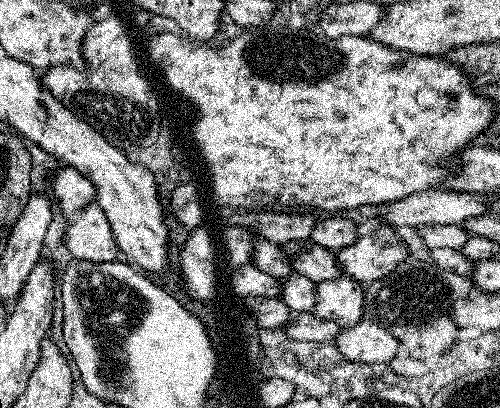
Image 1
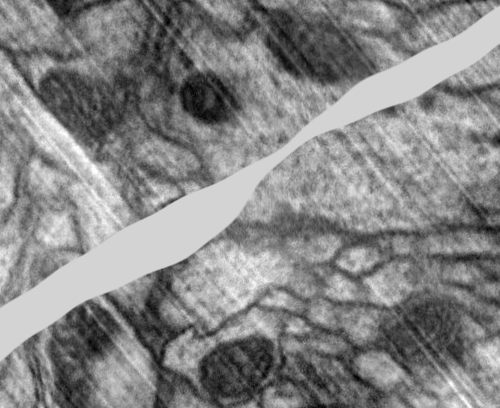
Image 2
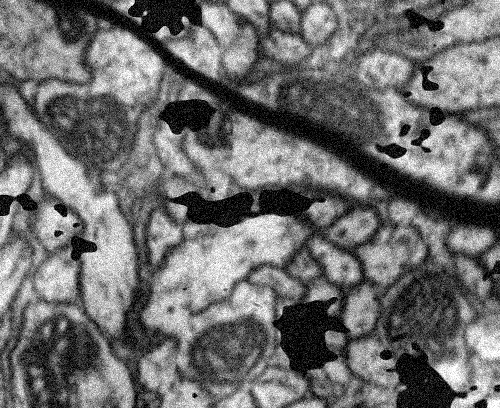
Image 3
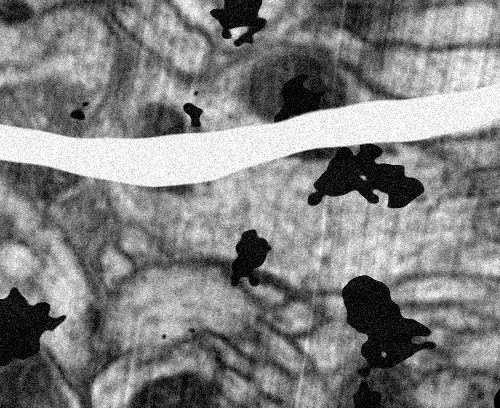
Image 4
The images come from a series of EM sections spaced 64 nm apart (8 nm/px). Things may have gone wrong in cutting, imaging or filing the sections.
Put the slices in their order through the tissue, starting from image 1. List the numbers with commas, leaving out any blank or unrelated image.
1, 2, 3, 4

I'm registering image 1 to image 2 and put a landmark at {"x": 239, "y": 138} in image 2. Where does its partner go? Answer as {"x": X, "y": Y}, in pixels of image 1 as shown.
{"x": 214, "y": 146}

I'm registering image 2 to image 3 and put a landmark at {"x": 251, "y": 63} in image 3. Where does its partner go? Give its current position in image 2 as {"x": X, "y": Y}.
{"x": 251, "y": 19}

